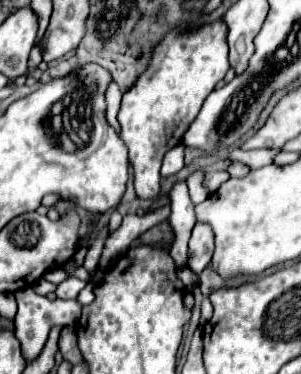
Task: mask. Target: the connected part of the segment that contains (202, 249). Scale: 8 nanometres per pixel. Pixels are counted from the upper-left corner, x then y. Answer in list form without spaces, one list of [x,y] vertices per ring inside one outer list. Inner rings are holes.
[[[196,224],[188,242],[188,268],[194,274],[200,274],[212,260],[214,252],[214,234],[208,224]]]

